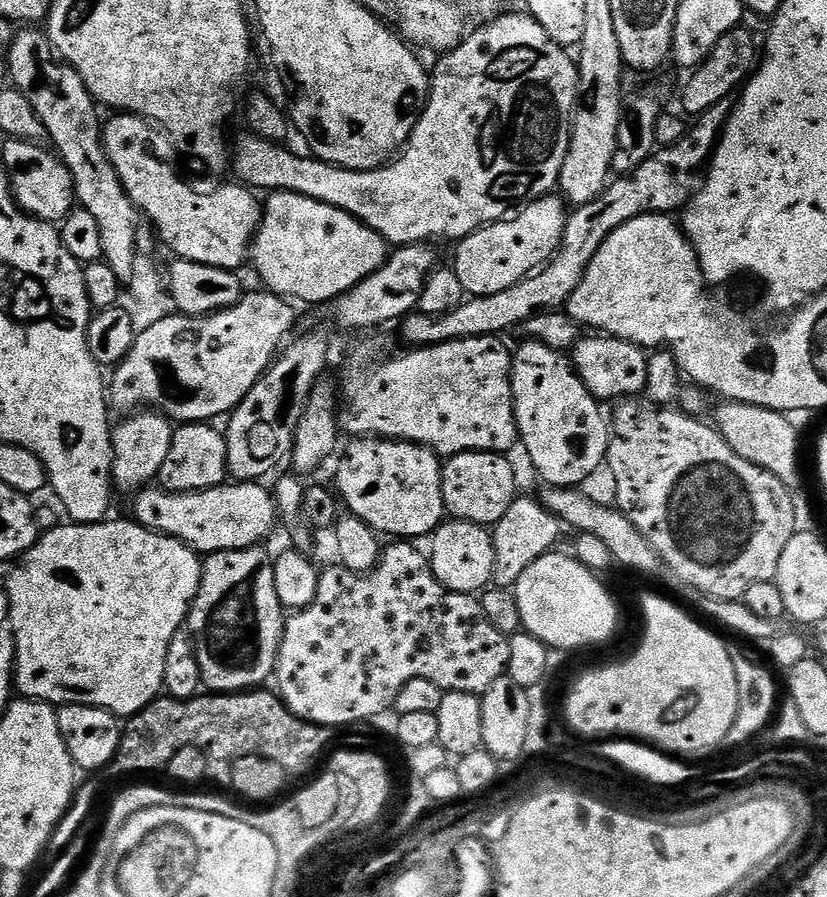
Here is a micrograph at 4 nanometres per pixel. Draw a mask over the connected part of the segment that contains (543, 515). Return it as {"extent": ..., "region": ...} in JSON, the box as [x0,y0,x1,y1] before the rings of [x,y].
{"extent":[491,495,562,589],"region":[[[521,495],[491,529],[494,542],[493,581],[501,588],[511,589],[515,586],[518,578],[522,578],[522,570],[526,570],[526,566],[557,547],[556,539],[560,536],[560,528],[562,529],[562,522],[539,499],[532,497],[531,500],[530,497]]]}

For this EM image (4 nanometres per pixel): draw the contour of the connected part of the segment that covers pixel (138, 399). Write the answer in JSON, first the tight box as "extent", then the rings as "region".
{"extent":[110,290,296,424],"region":[[[267,290],[259,291],[241,295],[232,308],[223,308],[208,316],[173,314],[162,318],[150,330],[137,333],[126,359],[115,365],[116,381],[110,384],[111,407],[124,412],[120,414],[132,414],[145,406],[159,405],[165,416],[186,424],[212,422],[215,416],[224,418],[231,414],[272,367],[285,343],[284,335],[296,324],[296,312],[285,297]]]}

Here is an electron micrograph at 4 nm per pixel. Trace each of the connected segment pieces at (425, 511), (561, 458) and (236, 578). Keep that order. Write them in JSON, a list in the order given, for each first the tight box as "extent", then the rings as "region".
[{"extent":[336,438,445,538],"region":[[[356,438],[344,452],[340,469],[336,472],[336,488],[339,499],[348,503],[347,511],[363,520],[377,533],[389,532],[392,538],[431,537],[445,519],[442,498],[441,457],[430,448],[411,440],[389,440],[387,438]]]},{"extent":[512,338,610,488],"region":[[[531,338],[523,341],[525,344],[520,349],[515,349],[512,358],[512,405],[516,411],[516,428],[518,431],[518,440],[524,448],[528,451],[528,460],[536,467],[536,472],[545,481],[548,486],[557,486],[559,488],[572,488],[573,486],[580,486],[583,481],[590,477],[590,474],[598,470],[598,468],[605,463],[608,455],[608,442],[610,439],[610,424],[606,419],[604,421],[604,412],[601,401],[597,400],[595,396],[590,394],[588,387],[580,380],[580,376],[576,373],[575,367],[567,355],[563,351],[551,348],[545,344],[540,343],[539,340]]]},{"extent":[186,547,286,694],"region":[[[267,547],[239,548],[211,553],[203,561],[204,573],[200,589],[192,603],[186,621],[187,631],[196,645],[196,657],[200,663],[200,679],[203,687],[212,694],[246,692],[259,689],[273,679],[278,650],[284,633],[286,609],[280,603],[278,590],[274,590],[273,557],[268,557]]]}]

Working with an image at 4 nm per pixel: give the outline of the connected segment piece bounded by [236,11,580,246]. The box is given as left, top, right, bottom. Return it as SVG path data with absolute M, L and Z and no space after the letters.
M523 11L520 12L512 12L509 16L500 16L497 15L495 18L497 20L492 20L489 22L485 28L480 28L476 33L465 35L464 41L459 44L457 48L452 49L451 52L441 55L439 57L440 60L436 64L436 69L433 67L430 72L431 80L430 80L430 91L428 94L428 105L425 106L424 111L421 112L419 120L416 121L416 125L414 126L414 130L410 134L410 138L408 139L407 144L404 145L402 151L399 153L398 158L393 159L391 162L379 167L372 168L369 172L363 172L362 170L350 170L349 168L340 168L336 164L327 164L324 160L318 160L313 158L311 155L305 154L305 156L299 156L296 152L291 152L290 149L284 148L283 143L273 142L270 140L261 140L259 136L255 134L248 134L248 137L245 138L244 141L241 142L240 145L236 148L236 172L241 181L245 185L251 186L253 189L261 190L260 188L268 188L267 191L269 193L273 192L297 192L298 194L302 194L306 198L314 198L318 202L322 202L323 204L329 204L330 206L334 206L338 210L342 210L346 214L350 214L356 220L360 220L369 228L370 230L374 230L377 232L383 240L388 241L389 245L392 246L403 246L409 244L423 244L425 242L435 242L434 240L453 240L453 242L459 242L464 239L464 237L469 236L471 232L477 232L480 228L483 228L486 224L495 224L497 220L505 219L513 210L519 209L521 206L533 201L540 199L541 196L549 195L559 185L560 175L562 174L562 162L566 162L566 154L568 153L568 147L570 146L570 138L572 137L572 118L576 111L576 106L578 103L578 89L580 87L580 73L578 71L578 64L575 59L572 60L567 56L565 49L561 47L561 45L555 44L550 38L550 34L546 34L546 30L542 30L542 26L537 22L535 18L531 16L531 14L525 14Z

